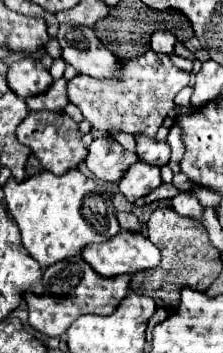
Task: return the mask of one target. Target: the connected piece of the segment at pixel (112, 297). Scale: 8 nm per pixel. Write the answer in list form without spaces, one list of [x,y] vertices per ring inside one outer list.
[[[73,256],[73,260],[59,260],[49,266],[43,274],[43,296],[25,296],[29,308],[29,324],[45,336],[61,336],[77,316],[83,314],[111,314],[119,302],[127,296],[129,276],[97,276],[89,264],[81,256]]]

